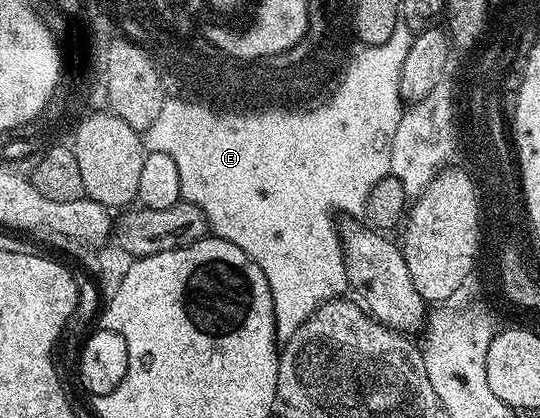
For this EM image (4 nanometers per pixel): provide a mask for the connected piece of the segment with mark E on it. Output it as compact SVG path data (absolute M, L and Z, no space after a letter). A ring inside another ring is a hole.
M400 23L392 31L392 39L379 45L359 48L359 53L354 58L349 58L342 73L346 85L342 85L342 93L338 93L338 101L334 101L330 109L322 109L322 113L310 113L310 117L286 117L286 113L266 113L266 117L210 117L206 109L194 109L194 105L168 105L165 102L160 115L156 115L156 119L144 130L144 145L147 150L172 155L176 163L176 171L180 171L182 200L191 201L206 214L209 232L240 247L240 251L244 251L244 255L248 255L248 259L252 259L252 263L256 263L256 267L264 271L264 279L268 279L268 287L272 291L274 322L278 328L279 338L285 339L292 336L324 302L333 301L335 297L343 296L347 292L342 239L339 226L334 226L334 212L361 214L365 210L366 201L373 188L379 181L390 176L392 135L396 135L396 123L400 123L404 112L404 102L400 95L400 67L404 63L404 58L408 56L408 47L412 47L413 38L414 33L411 29L405 23Z

